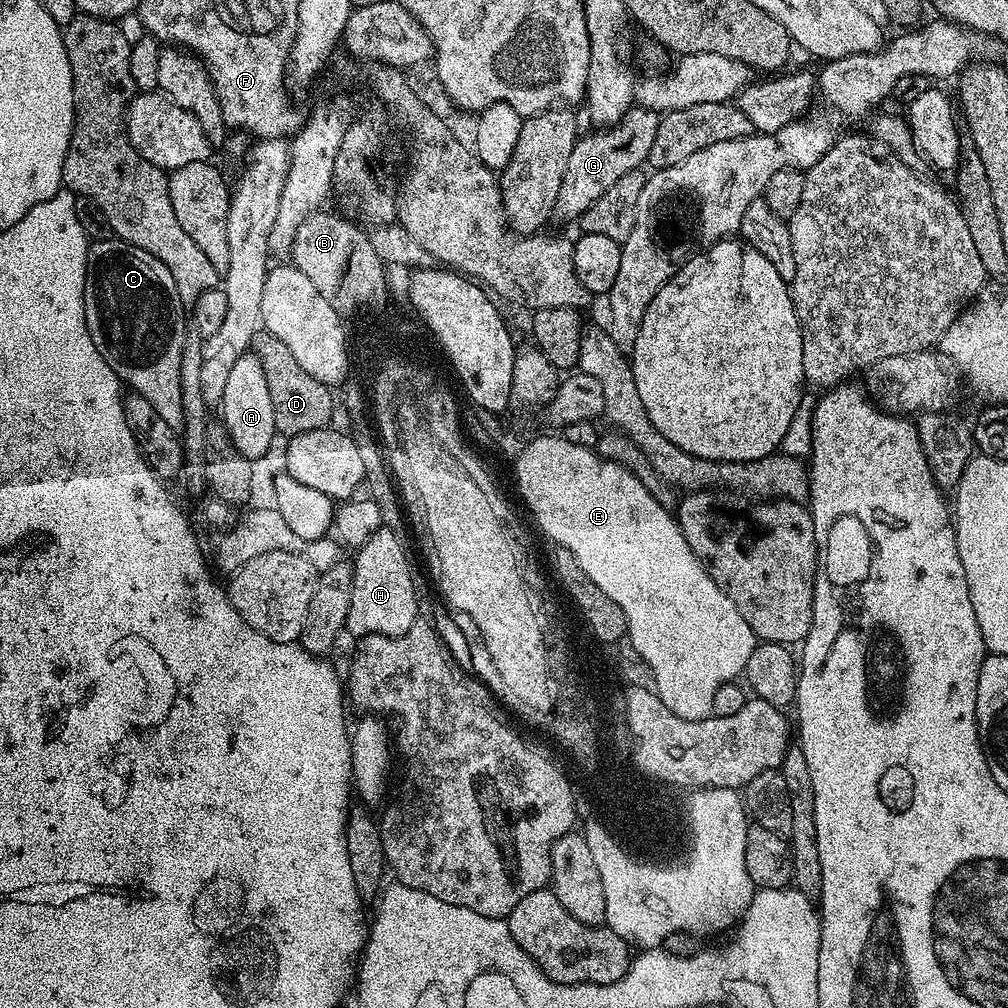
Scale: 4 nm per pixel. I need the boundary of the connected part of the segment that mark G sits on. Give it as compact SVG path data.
M633 106L617 124L589 131L577 139L574 150L570 150L570 162L566 162L566 174L562 174L562 186L558 190L555 215L564 220L579 221L580 216L622 174L630 174L645 167L650 146L654 146L654 134L658 134L660 116L648 108Z

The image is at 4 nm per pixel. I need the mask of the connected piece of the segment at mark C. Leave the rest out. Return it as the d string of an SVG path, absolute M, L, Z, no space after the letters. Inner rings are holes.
M115 238L110 241L95 241L88 250L88 277L86 278L86 290L84 291L84 305L86 306L86 326L90 330L90 338L94 338L94 346L98 346L98 354L102 354L102 358L106 358L106 362L110 366L110 370L114 370L114 374L125 385L128 384L133 393L142 398L149 400L154 406L154 410L158 410L158 414L164 419L171 428L177 430L183 429L184 426L184 403L182 402L182 386L180 385L180 375L182 374L182 358L186 355L184 348L184 320L186 324L186 308L180 302L180 295L174 286L174 278L170 278L170 270L166 270L166 266L162 266L162 262L158 262L158 258L154 258L154 254L150 254L146 250L142 250L138 246L128 244L125 240Z

